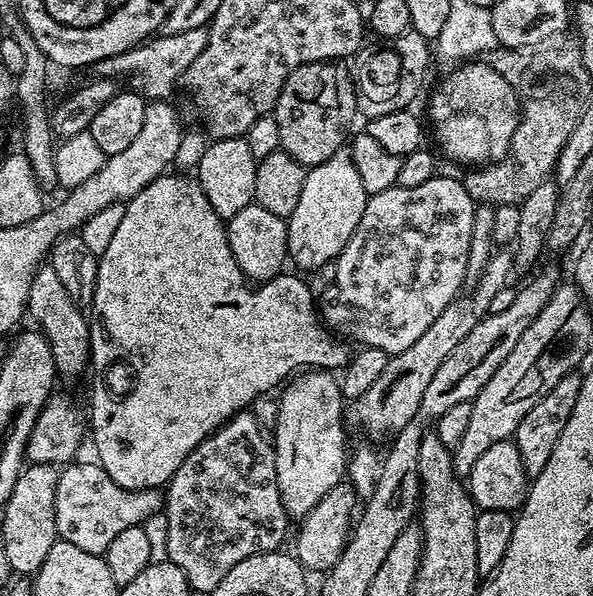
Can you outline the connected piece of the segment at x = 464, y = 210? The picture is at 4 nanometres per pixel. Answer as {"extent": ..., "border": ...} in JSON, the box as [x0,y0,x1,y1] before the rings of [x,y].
{"extent":[318,173,477,356],"border":[[[443,173],[437,174],[422,185],[414,185],[414,189],[406,189],[397,185],[377,195],[369,195],[368,204],[362,213],[362,221],[358,221],[358,229],[354,229],[350,241],[343,247],[342,253],[335,260],[337,263],[336,279],[320,295],[318,311],[324,325],[335,334],[351,340],[353,344],[356,342],[356,345],[382,349],[388,356],[402,353],[404,349],[409,348],[414,341],[418,340],[418,337],[421,337],[422,333],[426,332],[426,329],[430,328],[438,315],[461,294],[460,286],[465,286],[466,257],[470,257],[470,233],[474,229],[476,209],[477,204],[470,197],[470,193],[466,193],[463,182],[459,178],[451,179],[450,176],[443,175]]]}

